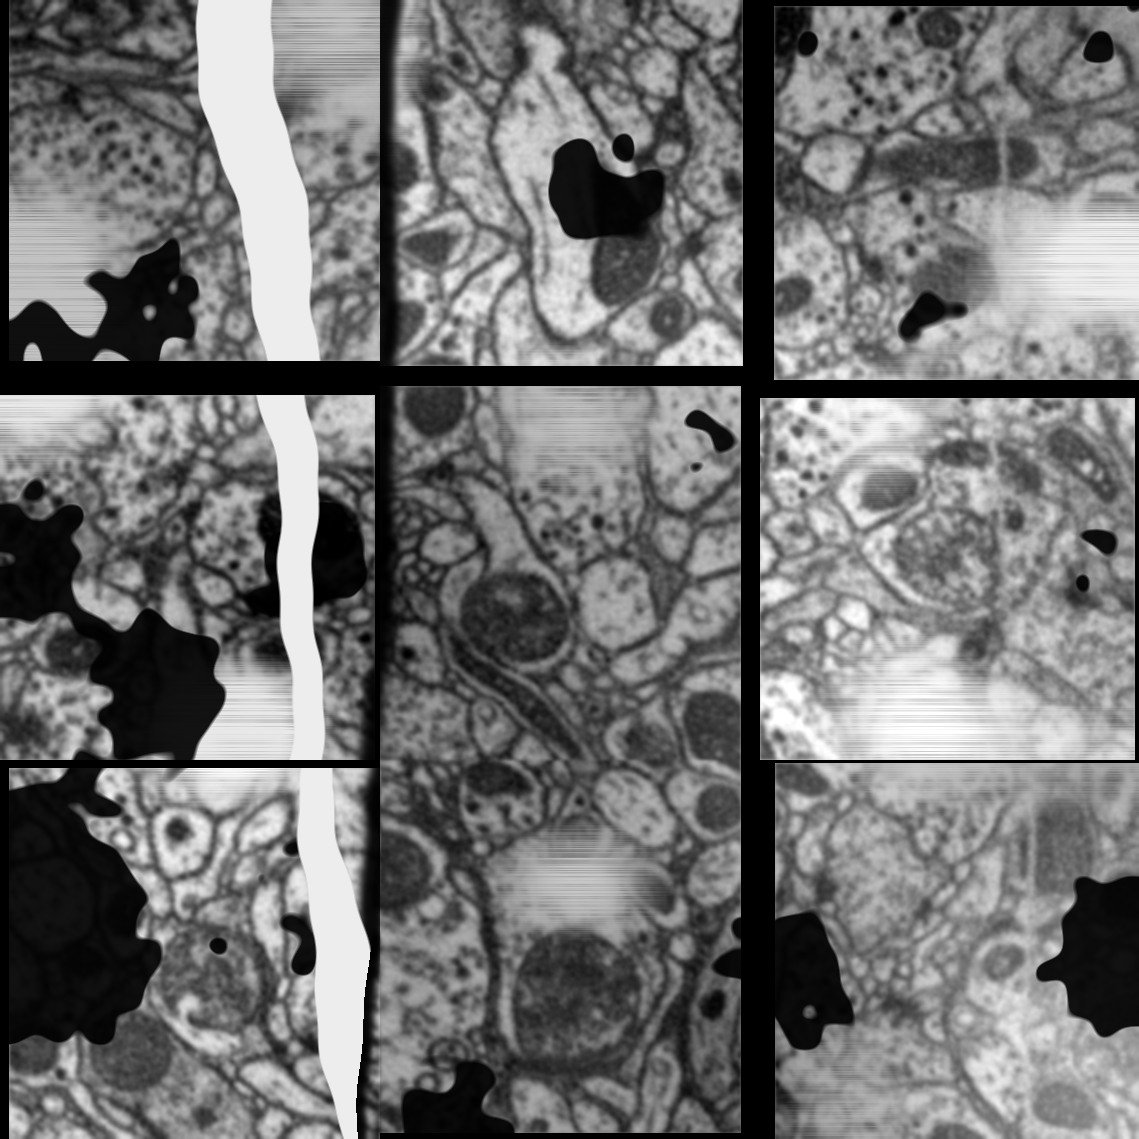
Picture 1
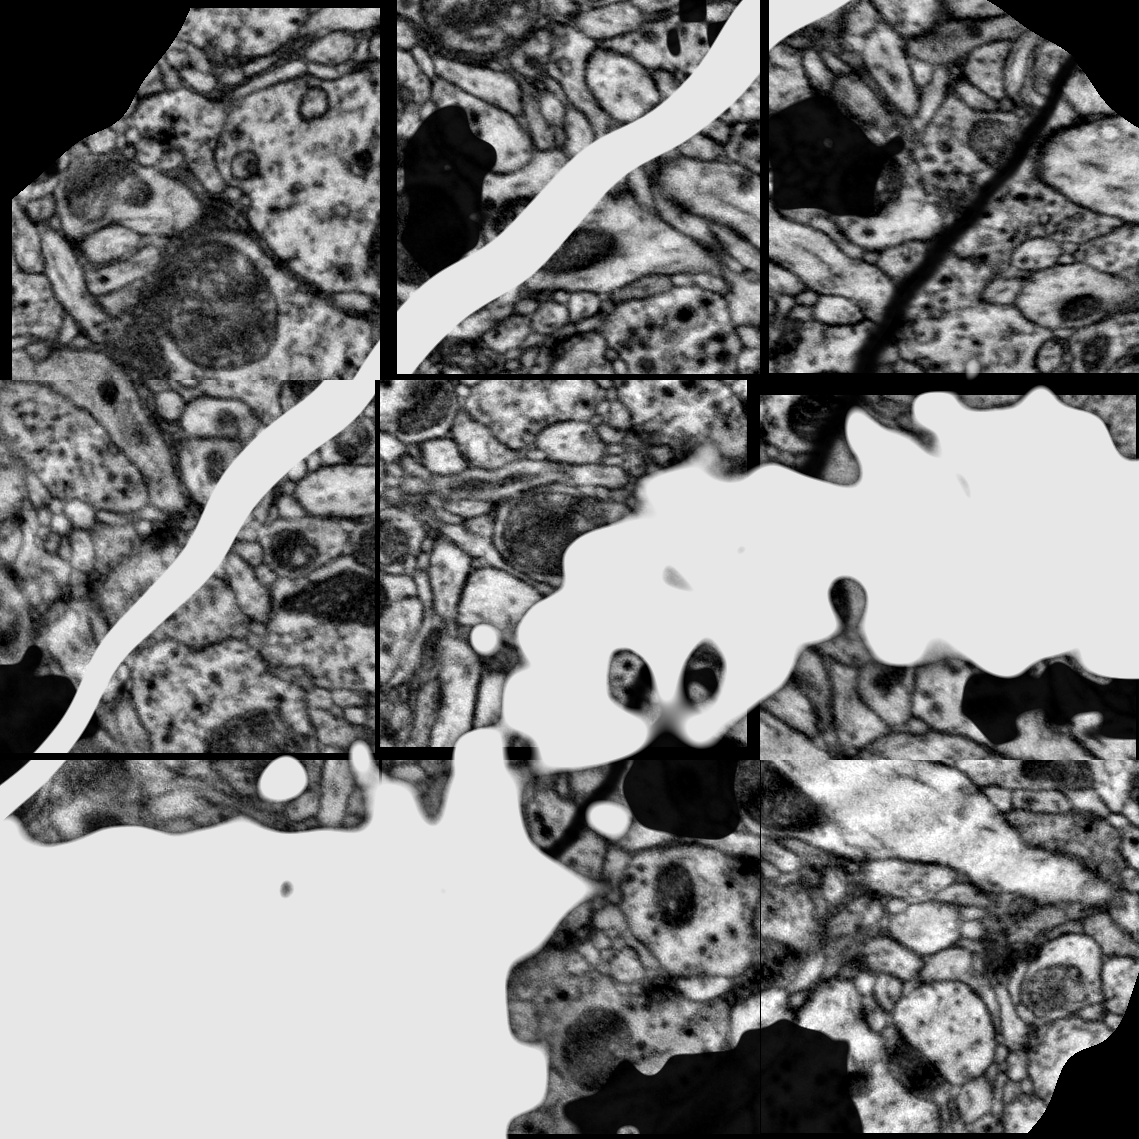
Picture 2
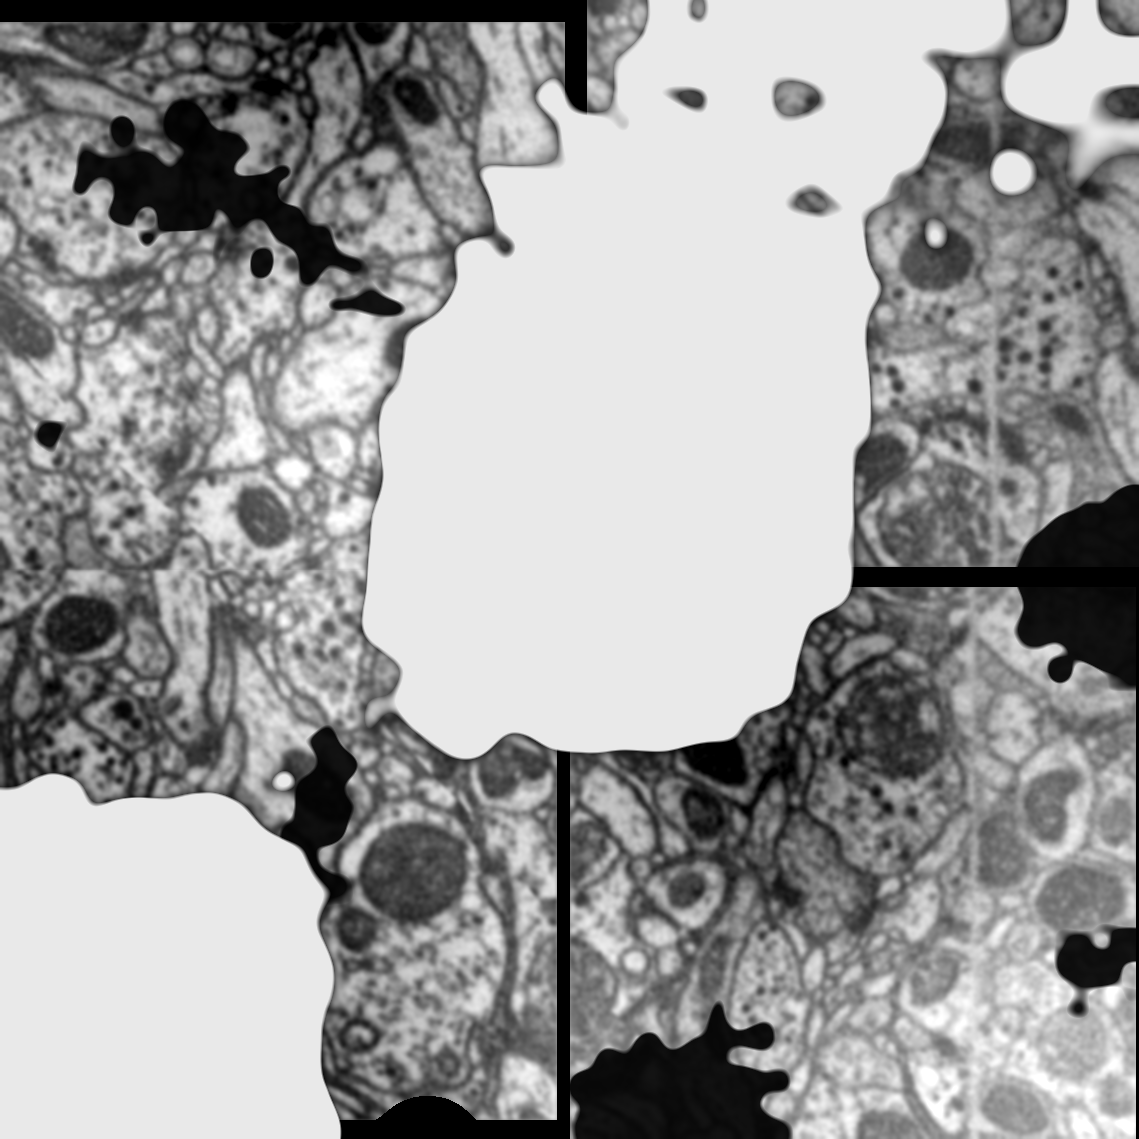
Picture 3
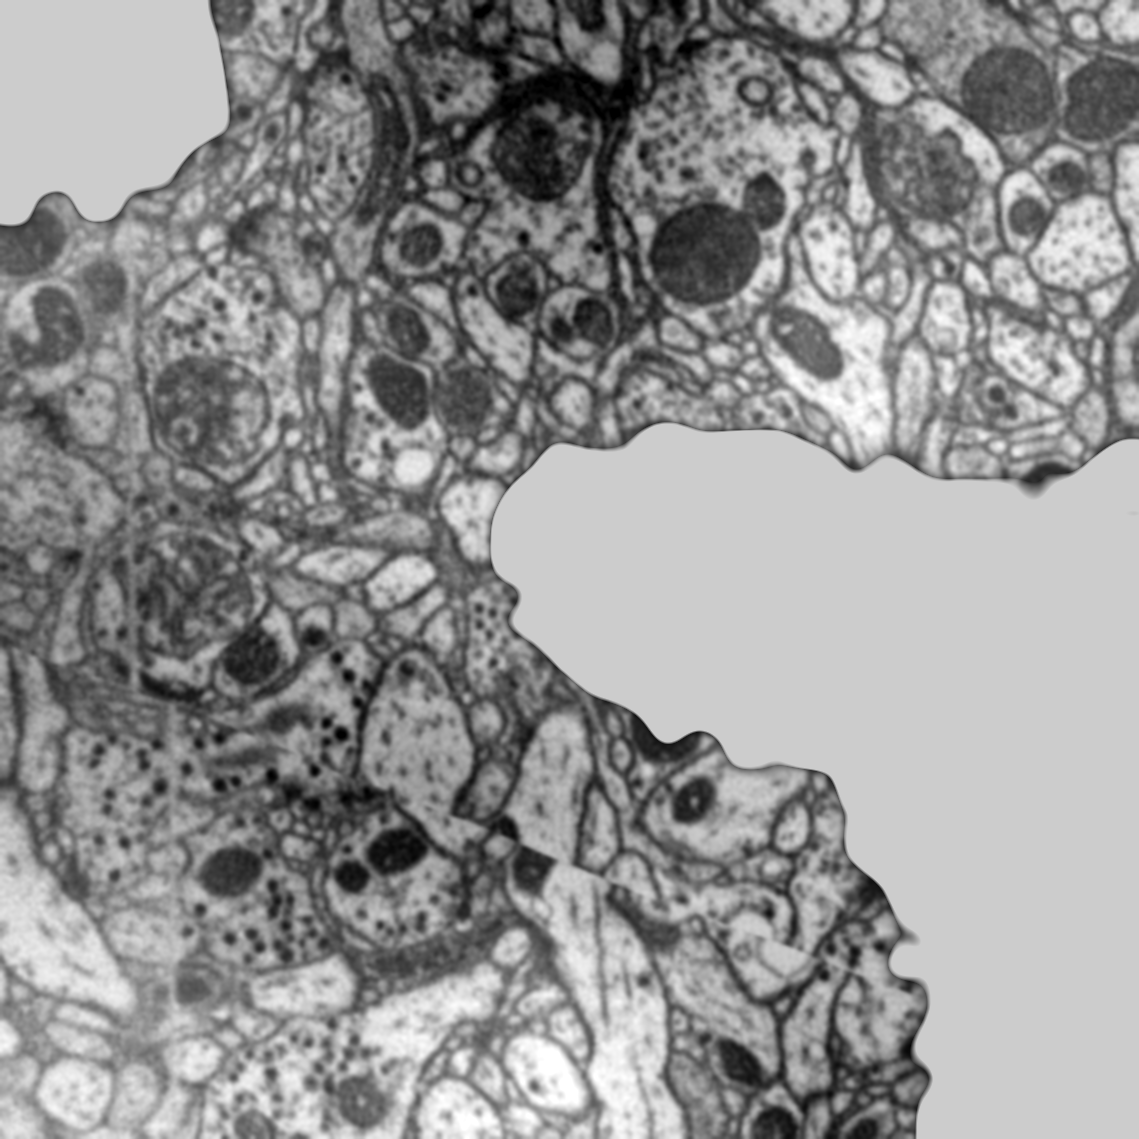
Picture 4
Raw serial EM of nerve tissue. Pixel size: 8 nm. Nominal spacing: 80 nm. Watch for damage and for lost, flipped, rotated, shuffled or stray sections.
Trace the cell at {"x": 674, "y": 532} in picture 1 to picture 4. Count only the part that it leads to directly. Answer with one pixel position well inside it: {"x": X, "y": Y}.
{"x": 439, "y": 635}

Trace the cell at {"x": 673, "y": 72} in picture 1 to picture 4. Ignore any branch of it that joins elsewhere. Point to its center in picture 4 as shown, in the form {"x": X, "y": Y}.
{"x": 544, "y": 1074}

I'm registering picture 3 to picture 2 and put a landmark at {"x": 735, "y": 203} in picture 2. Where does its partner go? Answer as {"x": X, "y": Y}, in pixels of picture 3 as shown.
{"x": 192, "y": 704}

